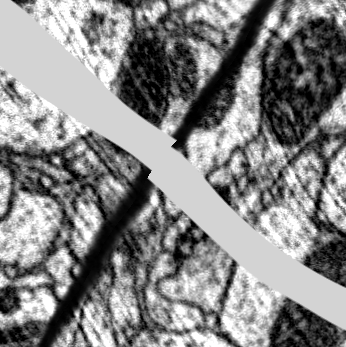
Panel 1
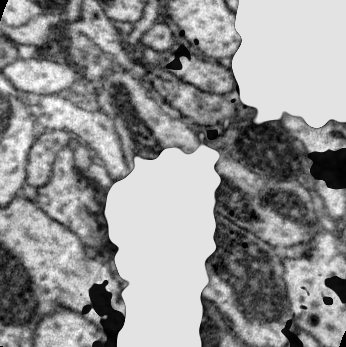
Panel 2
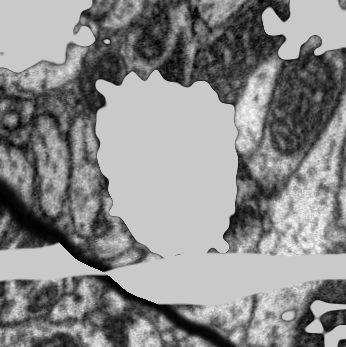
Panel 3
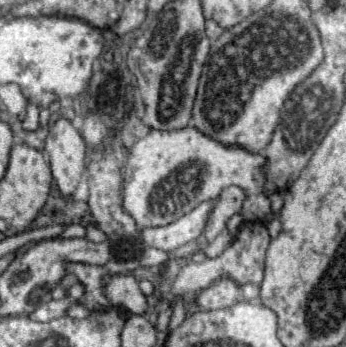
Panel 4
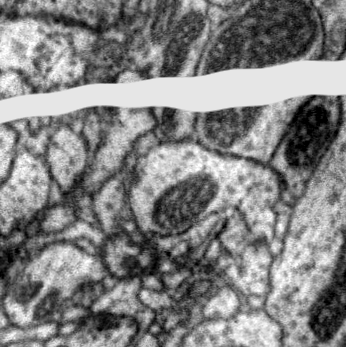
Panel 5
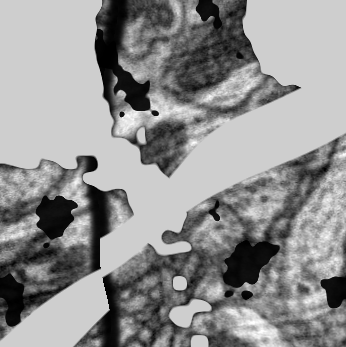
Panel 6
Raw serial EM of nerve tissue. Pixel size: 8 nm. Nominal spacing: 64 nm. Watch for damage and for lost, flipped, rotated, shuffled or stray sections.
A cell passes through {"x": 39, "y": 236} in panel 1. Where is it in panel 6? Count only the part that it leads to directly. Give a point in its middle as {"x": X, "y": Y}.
{"x": 9, "y": 186}

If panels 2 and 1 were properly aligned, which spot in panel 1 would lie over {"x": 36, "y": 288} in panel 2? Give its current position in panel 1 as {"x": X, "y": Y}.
{"x": 321, "y": 241}

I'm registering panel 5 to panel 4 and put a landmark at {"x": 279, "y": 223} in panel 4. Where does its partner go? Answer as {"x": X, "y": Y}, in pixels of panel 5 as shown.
{"x": 281, "y": 238}

